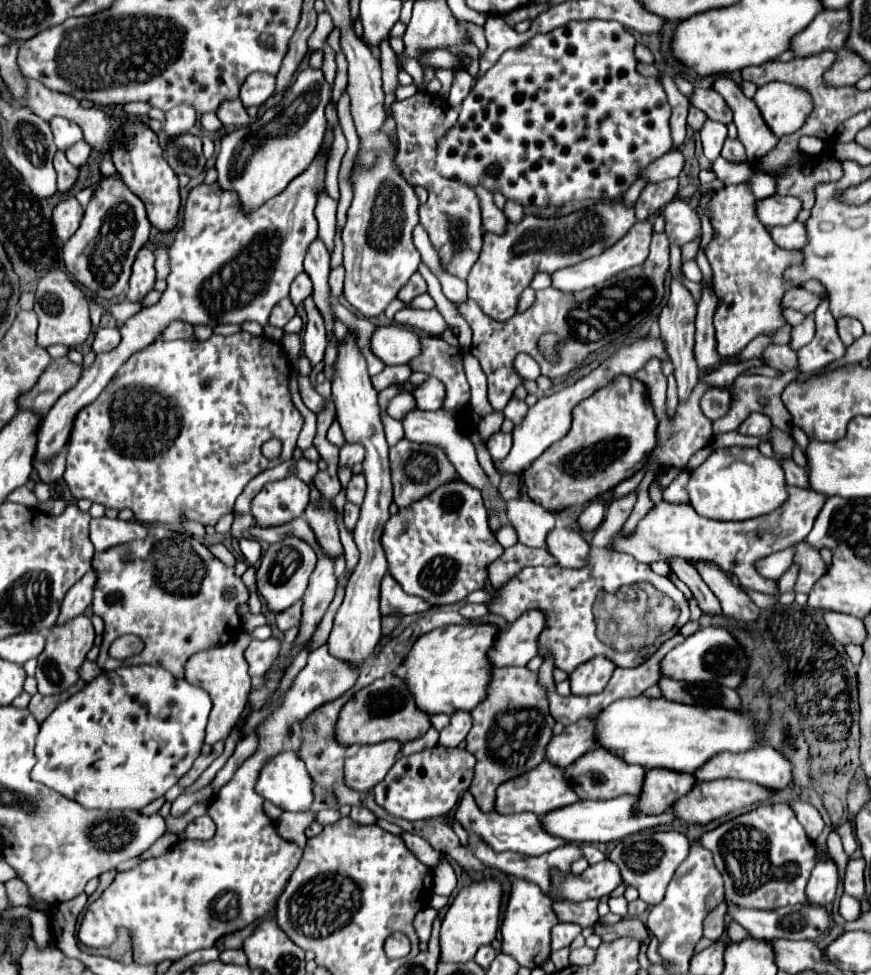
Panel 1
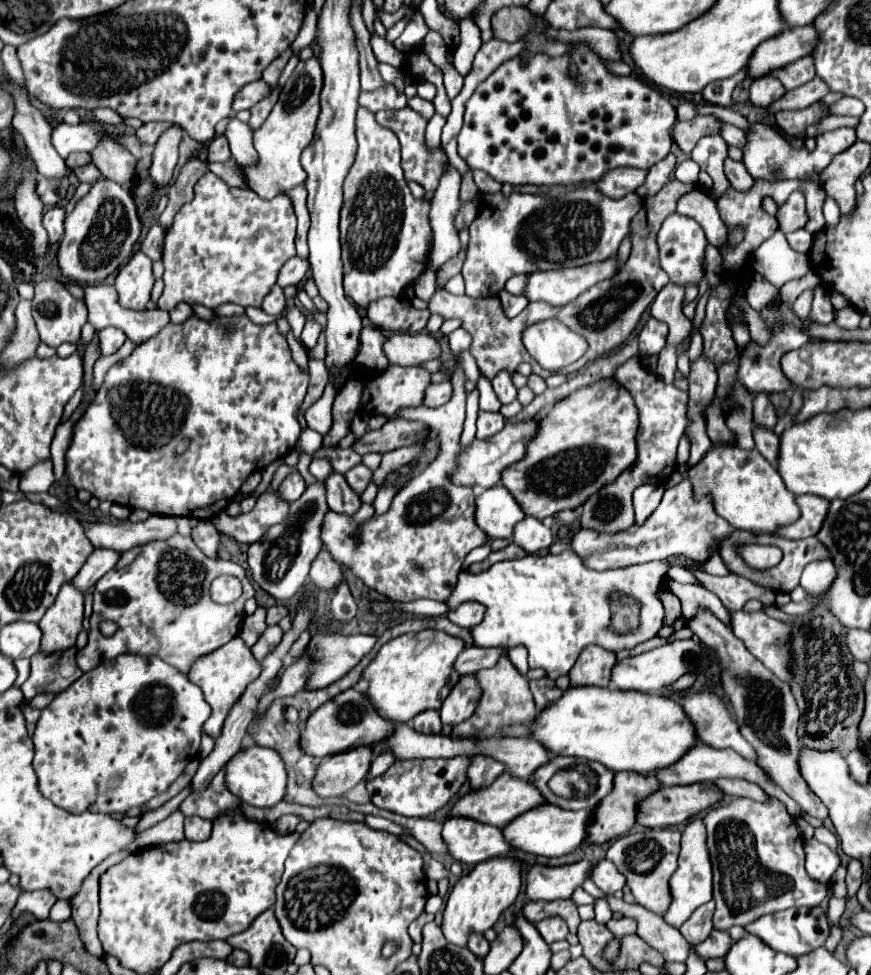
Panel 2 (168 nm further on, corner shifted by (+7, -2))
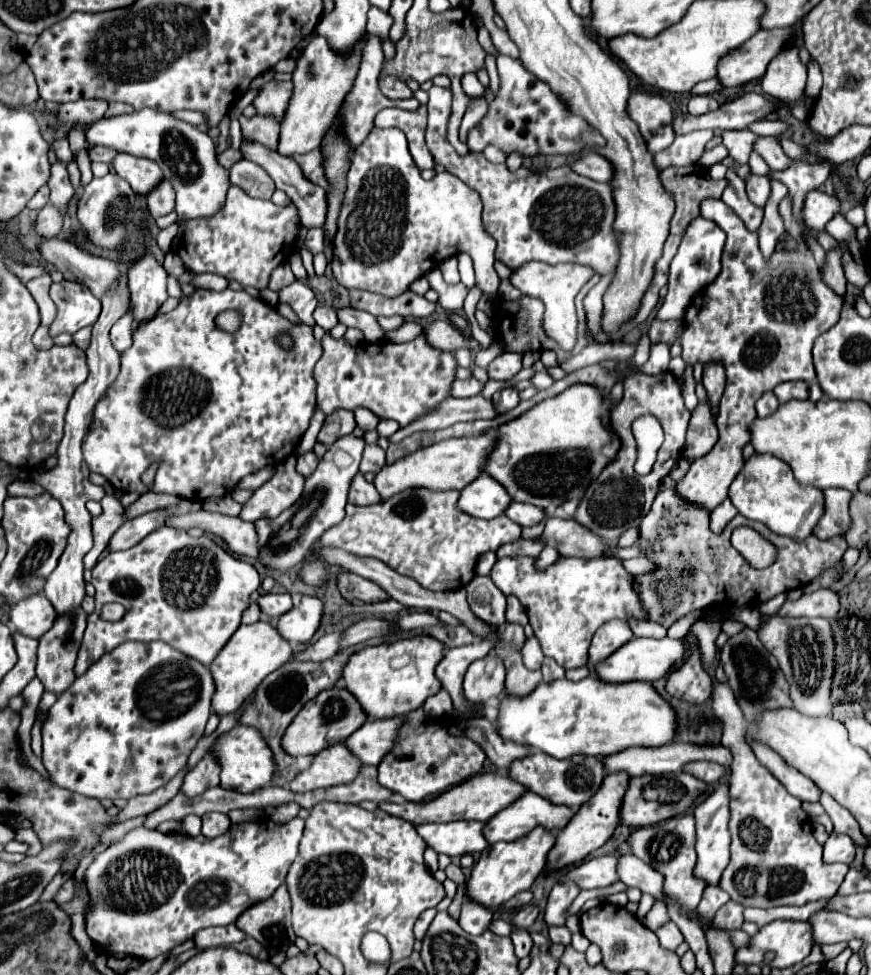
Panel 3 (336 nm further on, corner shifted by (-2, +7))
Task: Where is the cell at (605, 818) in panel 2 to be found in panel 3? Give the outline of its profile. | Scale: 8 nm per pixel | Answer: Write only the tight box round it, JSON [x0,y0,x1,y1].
[546,773,630,873]

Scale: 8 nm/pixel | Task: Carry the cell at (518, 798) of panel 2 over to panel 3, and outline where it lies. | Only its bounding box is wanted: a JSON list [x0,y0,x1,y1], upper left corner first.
[380,773,526,825]

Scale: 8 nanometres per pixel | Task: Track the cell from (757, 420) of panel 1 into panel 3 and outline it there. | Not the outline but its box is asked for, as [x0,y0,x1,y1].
[774,381,808,403]

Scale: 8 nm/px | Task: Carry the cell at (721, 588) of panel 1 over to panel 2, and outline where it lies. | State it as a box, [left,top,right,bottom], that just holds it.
[729,612,789,682]

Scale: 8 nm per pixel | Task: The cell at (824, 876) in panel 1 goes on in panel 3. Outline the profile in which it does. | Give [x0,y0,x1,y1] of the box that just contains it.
[824,833,854,865]

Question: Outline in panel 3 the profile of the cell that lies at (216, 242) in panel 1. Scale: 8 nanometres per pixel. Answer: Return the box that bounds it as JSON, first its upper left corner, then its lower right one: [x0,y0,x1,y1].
[178,185,300,289]

